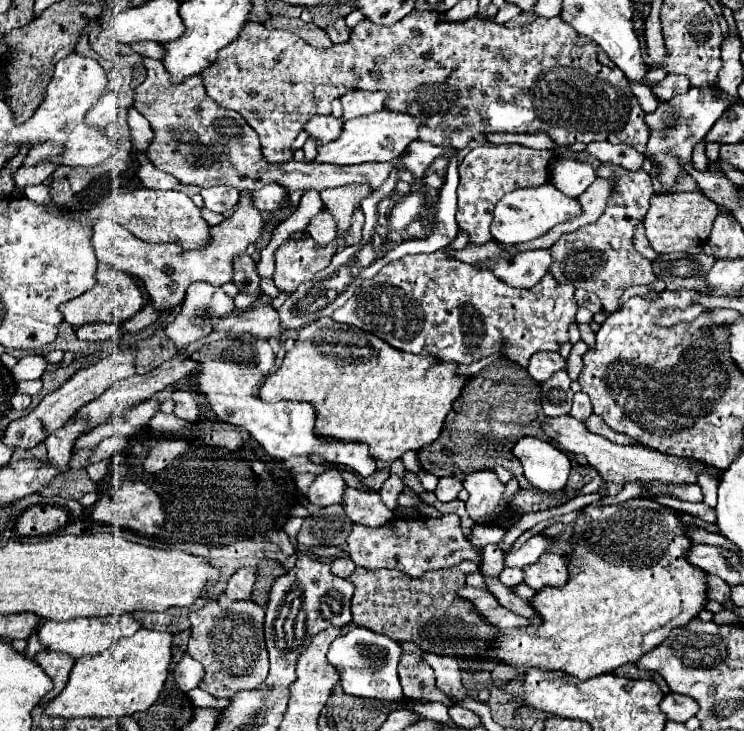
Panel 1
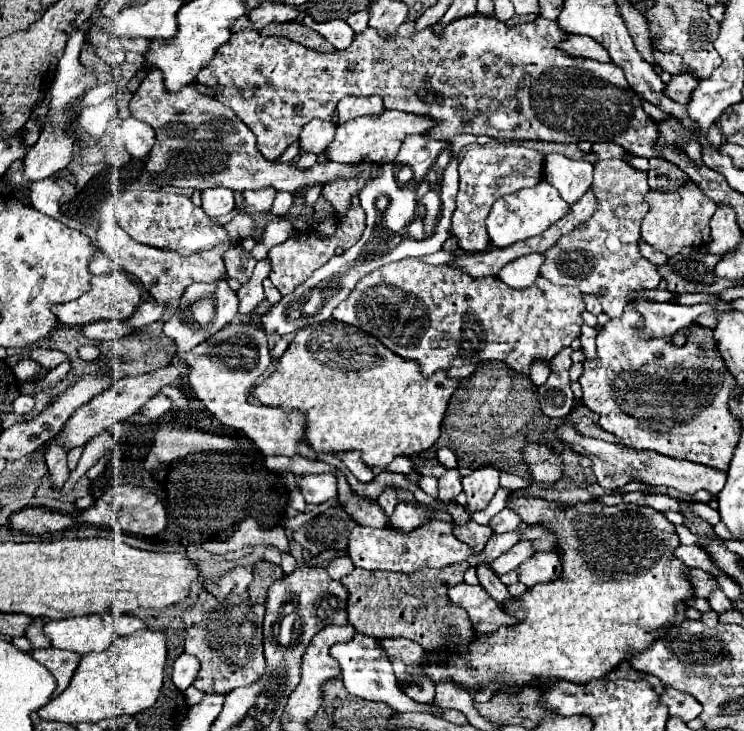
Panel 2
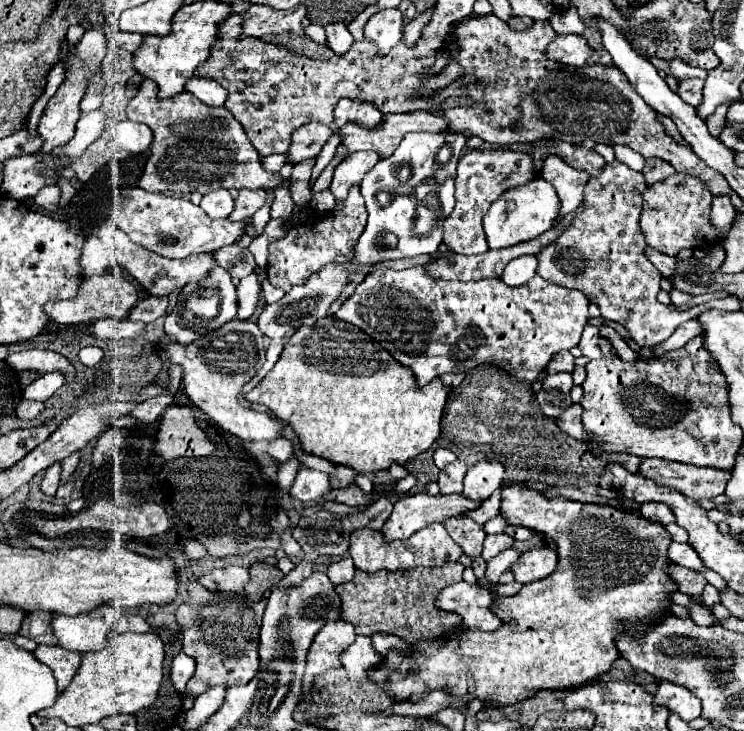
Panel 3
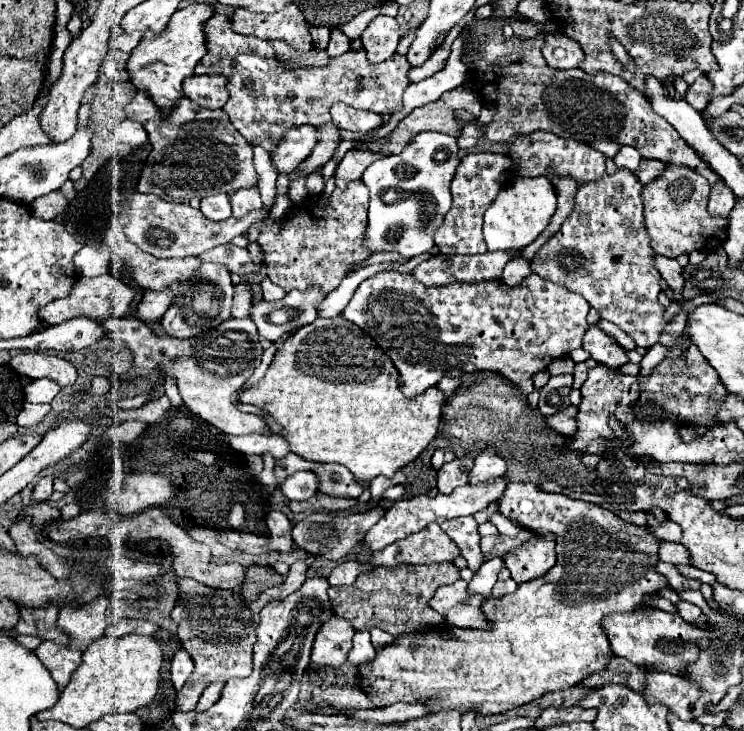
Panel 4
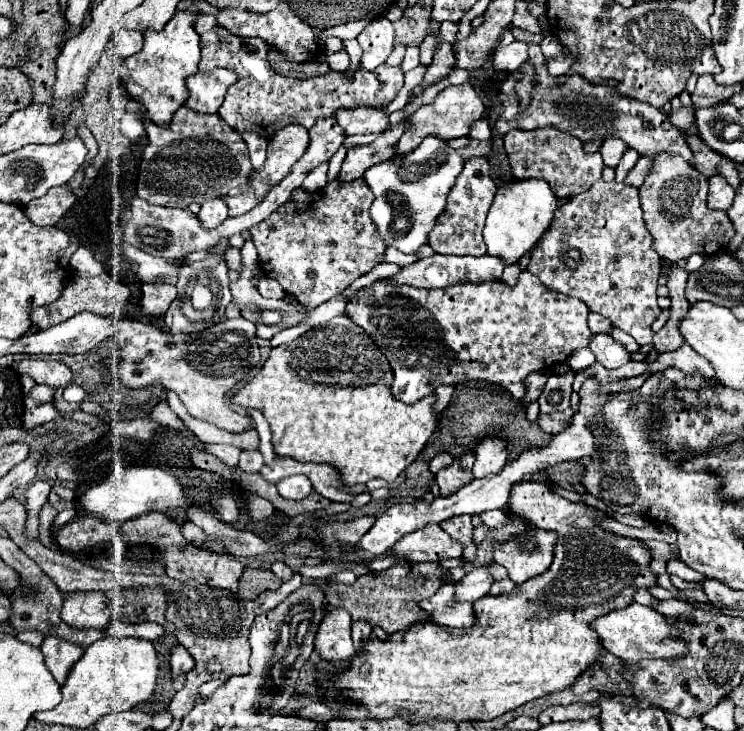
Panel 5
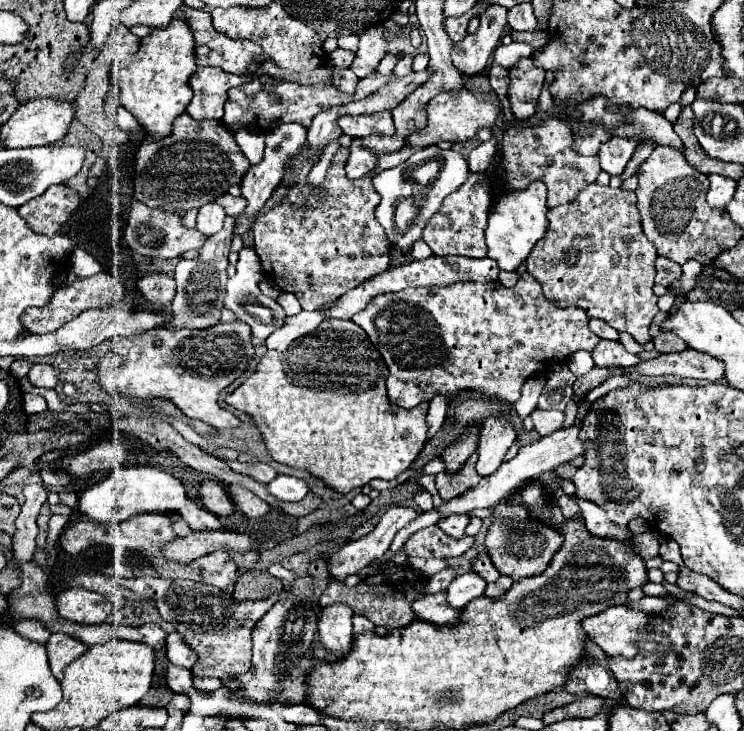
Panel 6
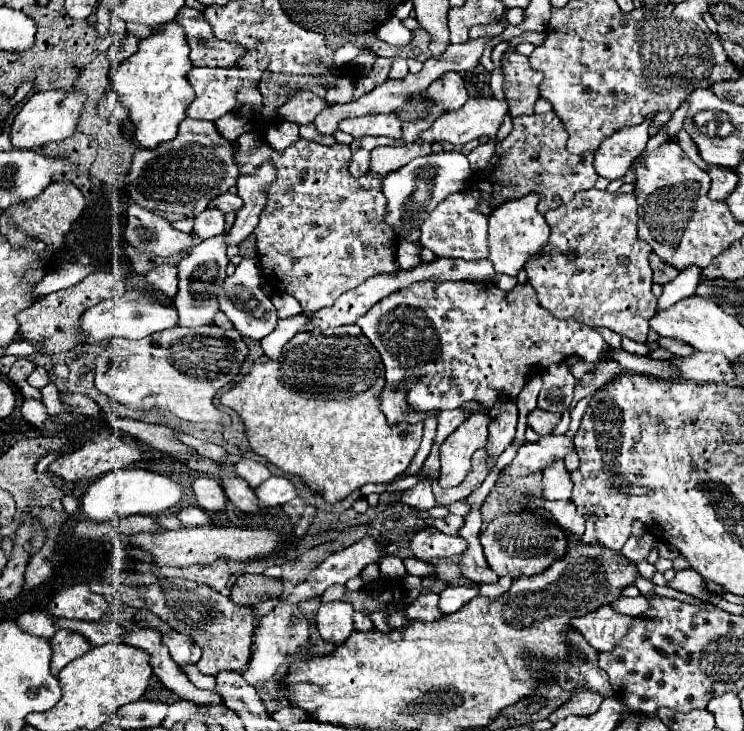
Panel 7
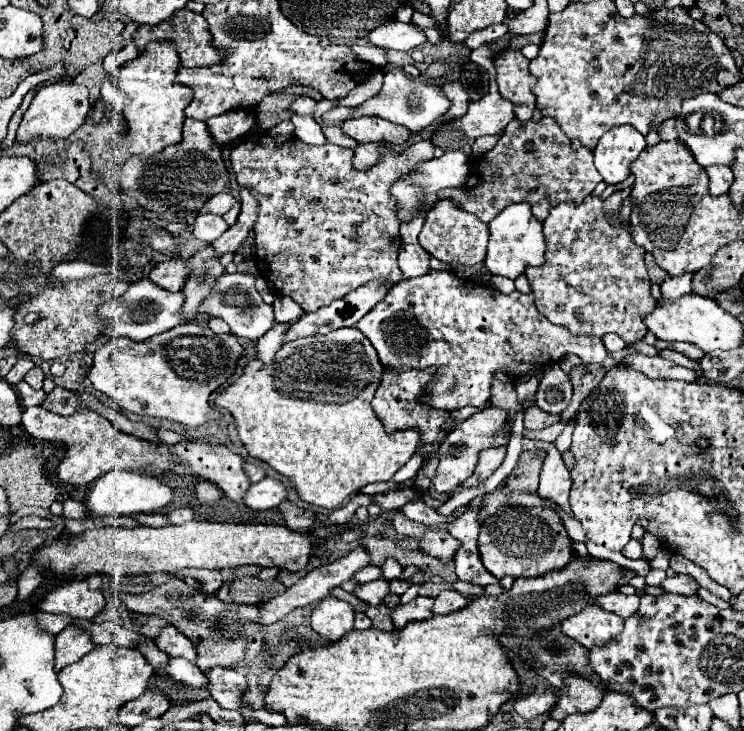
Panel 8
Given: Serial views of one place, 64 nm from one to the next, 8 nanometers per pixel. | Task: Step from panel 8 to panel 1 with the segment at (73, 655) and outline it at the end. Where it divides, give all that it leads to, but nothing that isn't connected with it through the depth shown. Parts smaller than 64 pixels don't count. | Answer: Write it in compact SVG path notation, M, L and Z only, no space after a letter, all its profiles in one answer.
M44 650L44 652L36 654L34 658L54 682L52 692L48 692L48 696L44 696L44 700L40 702L40 704L48 704L48 700L52 700L56 694L60 694L64 690L64 686L68 682L68 674L76 660L64 652L52 652L52 650Z

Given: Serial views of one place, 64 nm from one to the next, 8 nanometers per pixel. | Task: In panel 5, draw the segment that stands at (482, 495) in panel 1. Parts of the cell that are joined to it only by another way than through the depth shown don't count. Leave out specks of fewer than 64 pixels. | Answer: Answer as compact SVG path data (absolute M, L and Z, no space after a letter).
M488 434L476 446L474 476L484 478L498 472L506 464L506 446L508 442L500 434Z

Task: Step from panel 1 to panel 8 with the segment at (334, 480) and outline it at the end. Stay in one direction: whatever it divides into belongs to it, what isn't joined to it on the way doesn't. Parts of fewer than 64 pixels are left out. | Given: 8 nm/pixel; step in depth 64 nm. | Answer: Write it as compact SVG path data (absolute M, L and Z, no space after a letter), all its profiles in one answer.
M262 478L260 482L250 484L242 500L252 510L270 510L286 500L286 488L282 486L280 480Z

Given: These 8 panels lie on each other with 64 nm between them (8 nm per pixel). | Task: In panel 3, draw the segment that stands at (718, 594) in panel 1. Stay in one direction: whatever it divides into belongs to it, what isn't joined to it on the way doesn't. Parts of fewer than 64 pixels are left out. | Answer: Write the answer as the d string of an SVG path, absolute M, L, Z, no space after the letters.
M668 564L664 566L664 572L674 580L674 584L678 586L678 590L682 594L692 594L692 596L700 596L704 586L706 586L706 580L702 574L690 570L690 568L682 568L682 566L676 566L676 564Z

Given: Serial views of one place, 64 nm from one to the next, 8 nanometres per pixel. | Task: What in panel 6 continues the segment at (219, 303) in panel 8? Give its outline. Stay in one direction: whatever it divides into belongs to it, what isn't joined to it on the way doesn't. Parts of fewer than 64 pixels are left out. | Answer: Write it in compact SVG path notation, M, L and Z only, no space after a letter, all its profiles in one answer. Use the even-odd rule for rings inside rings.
M250 248L240 250L236 274L232 278L228 278L228 284L226 284L224 306L234 312L236 320L240 320L252 328L254 338L266 340L276 328L280 328L280 324L284 324L284 312L276 300L272 300L260 292L260 288L258 288L258 284L262 280L260 270L262 270L262 266L260 266L256 252ZM252 304L270 308L272 316L274 316L274 324L262 324L260 320L256 320L248 312L248 306L252 306Z

